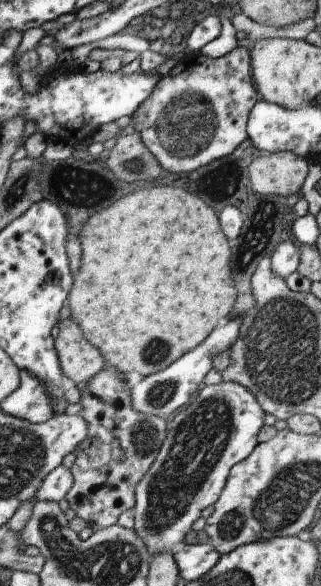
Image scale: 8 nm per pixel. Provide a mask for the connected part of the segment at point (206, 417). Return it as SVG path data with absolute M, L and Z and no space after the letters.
M223 380L205 385L193 403L173 416L167 423L168 429L159 452L134 488L134 505L131 508L134 523L131 530L141 539L147 553L171 553L175 544L183 542L185 534L191 530L191 524L199 518L199 512L217 500L231 466L241 462L255 448L257 433L264 425L263 418L265 413L244 386Z

